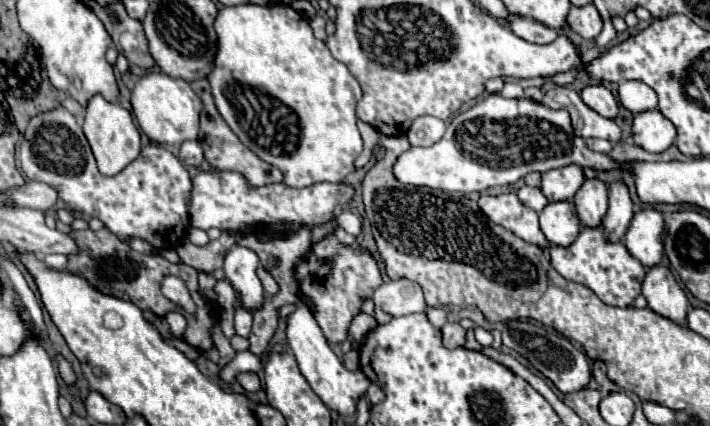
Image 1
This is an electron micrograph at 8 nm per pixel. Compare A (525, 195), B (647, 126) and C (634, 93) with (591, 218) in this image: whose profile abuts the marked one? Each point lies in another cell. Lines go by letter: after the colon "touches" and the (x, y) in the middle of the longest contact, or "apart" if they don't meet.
A: apart
B: apart
C: apart

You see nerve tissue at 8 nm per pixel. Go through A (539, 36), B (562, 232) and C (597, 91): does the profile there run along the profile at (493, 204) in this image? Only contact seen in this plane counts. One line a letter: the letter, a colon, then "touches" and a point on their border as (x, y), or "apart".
A: apart
B: touches (541, 229)
C: apart

